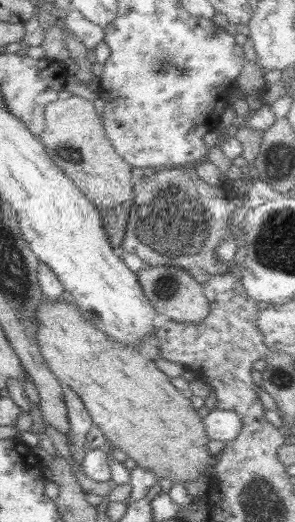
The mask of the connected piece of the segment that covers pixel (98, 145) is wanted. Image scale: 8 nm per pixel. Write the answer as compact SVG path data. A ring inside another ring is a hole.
M71 95L71 97L67 99L57 99L55 102L51 102L47 104L44 110L44 117L45 117L45 130L43 130L43 134L40 134L38 137L41 142L43 142L43 146L45 146L45 150L47 150L47 154L51 156L51 160L71 178L71 180L77 185L77 188L87 197L94 205L101 204L103 200L105 202L113 202L112 205L104 205L104 206L113 206L116 207L118 204L123 204L123 202L129 200L131 201L133 196L133 178L131 176L131 166L127 164L126 160L123 160L117 151L113 148L111 141L106 137L106 132L104 131L104 124L101 120L101 117L96 113L95 107L93 106L93 102L88 101L80 96Z

